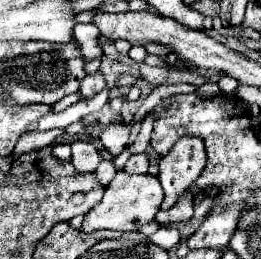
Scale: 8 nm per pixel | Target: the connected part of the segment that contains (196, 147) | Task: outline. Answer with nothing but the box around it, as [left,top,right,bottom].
[159,137,207,209]

